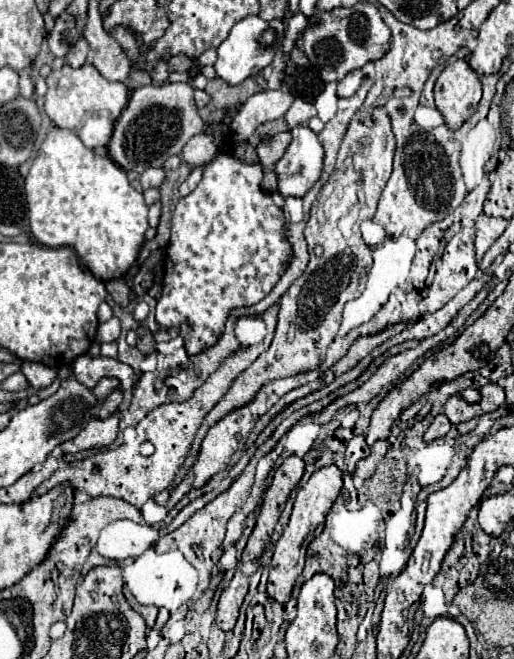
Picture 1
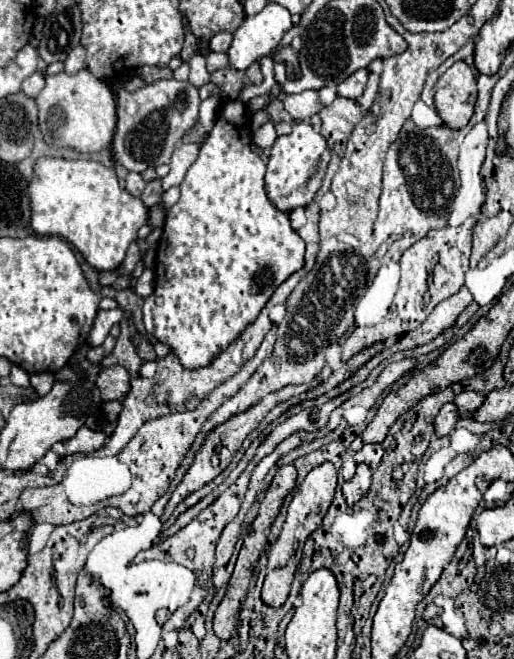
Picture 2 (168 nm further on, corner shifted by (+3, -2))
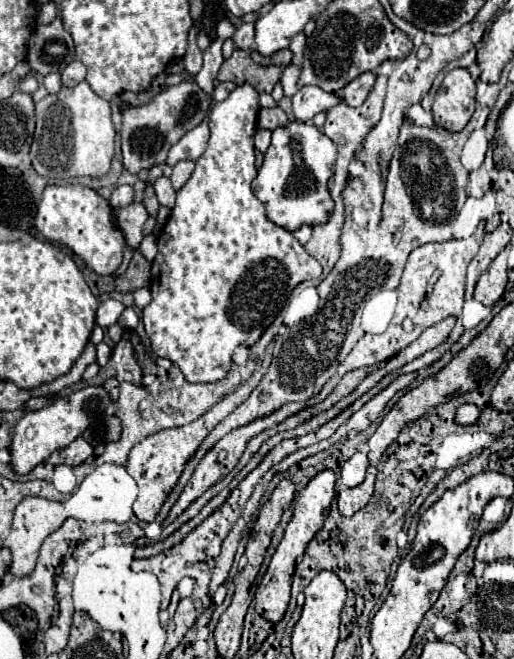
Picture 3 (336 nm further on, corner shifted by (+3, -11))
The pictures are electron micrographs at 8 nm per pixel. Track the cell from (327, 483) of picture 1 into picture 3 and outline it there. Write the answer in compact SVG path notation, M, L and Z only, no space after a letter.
M321 471L317 477L313 477L309 481L309 485L295 499L293 519L289 521L285 535L283 535L277 551L273 553L273 559L267 567L267 573L263 575L263 585L259 583L257 593L255 593L255 611L261 617L265 617L267 621L277 623L283 619L287 605L289 605L289 597L291 597L291 577L293 577L295 565L297 565L297 561L301 561L309 541L323 527L323 521L329 515L329 507L331 507L333 497L335 497L335 473L333 471Z

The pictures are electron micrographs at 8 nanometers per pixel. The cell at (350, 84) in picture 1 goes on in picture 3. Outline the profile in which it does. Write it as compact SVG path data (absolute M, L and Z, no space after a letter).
M363 73L363 75L359 75L357 79L353 79L353 81L343 89L343 99L347 101L347 105L359 107L359 105L367 99L367 95L369 95L373 83L375 83L375 77L377 77L375 73Z

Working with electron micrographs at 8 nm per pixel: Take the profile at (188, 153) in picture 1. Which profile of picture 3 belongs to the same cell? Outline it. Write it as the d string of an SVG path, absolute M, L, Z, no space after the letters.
M179 161L175 167L173 167L173 173L171 173L171 183L173 183L173 189L175 191L179 191L183 185L185 185L185 181L191 177L191 173L193 173L193 169L195 169L195 163L193 161Z

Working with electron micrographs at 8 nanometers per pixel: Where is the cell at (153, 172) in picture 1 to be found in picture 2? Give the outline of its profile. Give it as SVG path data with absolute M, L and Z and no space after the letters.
M129 172L129 176L127 176L127 186L125 186L125 190L127 190L129 194L133 194L133 196L141 196L141 192L143 192L145 184L147 184L147 182L143 180L143 176L141 176L141 174Z

